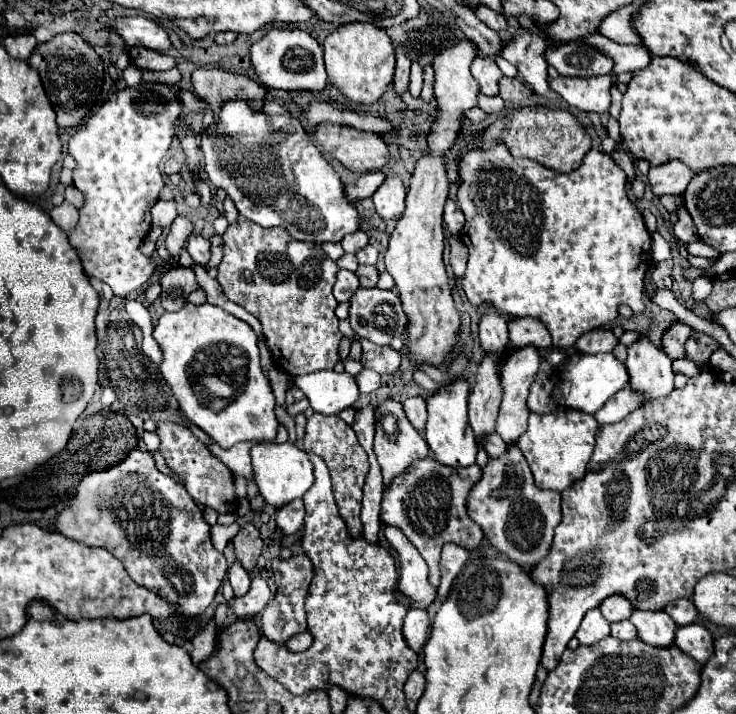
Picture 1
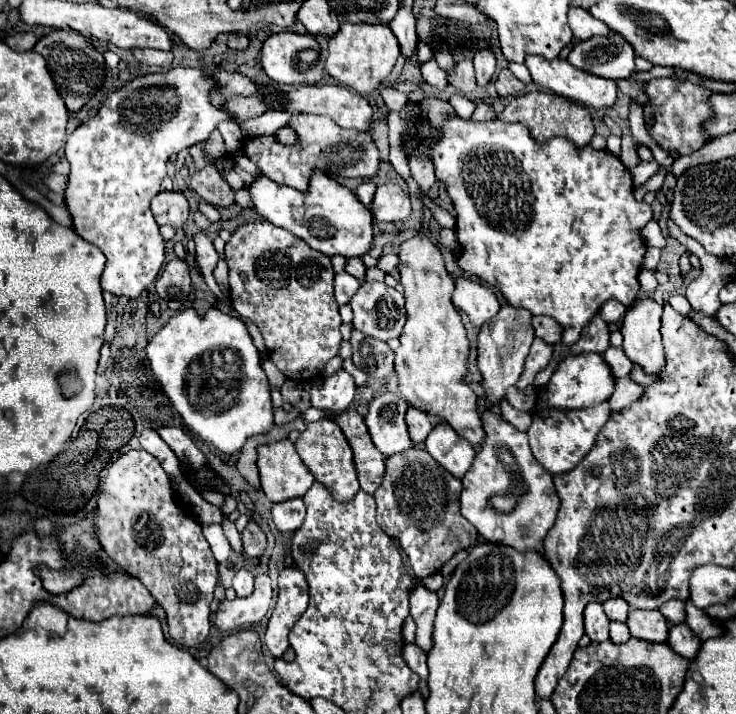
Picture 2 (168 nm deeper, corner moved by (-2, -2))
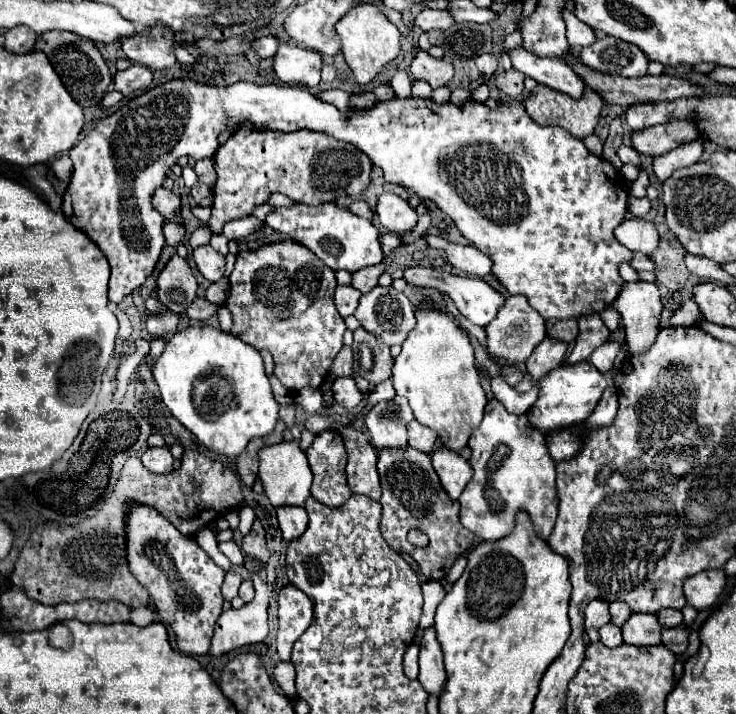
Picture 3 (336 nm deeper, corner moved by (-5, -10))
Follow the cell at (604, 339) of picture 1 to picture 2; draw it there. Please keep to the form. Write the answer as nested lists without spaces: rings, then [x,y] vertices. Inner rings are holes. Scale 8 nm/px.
[[[594,315],[594,319],[584,327],[578,343],[574,343],[570,347],[572,355],[580,355],[580,353],[604,353],[610,347],[610,331],[608,331],[608,323],[600,317]]]

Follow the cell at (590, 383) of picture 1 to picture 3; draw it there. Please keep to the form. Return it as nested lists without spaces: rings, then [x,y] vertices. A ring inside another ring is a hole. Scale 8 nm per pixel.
[[[587,361],[575,365],[559,365],[539,381],[539,397],[533,409],[527,411],[529,423],[533,423],[533,427],[537,427],[541,433],[553,433],[581,425],[597,407],[605,387],[607,387],[605,377]]]

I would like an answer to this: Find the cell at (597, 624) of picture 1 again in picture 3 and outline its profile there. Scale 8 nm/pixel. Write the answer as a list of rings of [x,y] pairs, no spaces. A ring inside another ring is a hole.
[[[593,599],[585,607],[585,633],[591,641],[597,641],[597,629],[609,623],[609,603],[603,599]]]

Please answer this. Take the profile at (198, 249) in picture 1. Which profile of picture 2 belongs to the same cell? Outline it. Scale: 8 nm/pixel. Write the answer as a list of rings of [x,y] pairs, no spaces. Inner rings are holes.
[[[196,233],[194,235],[194,243],[196,243],[196,263],[198,263],[200,271],[202,271],[202,277],[204,277],[209,290],[218,300],[229,303],[229,298],[220,291],[219,286],[214,281],[214,277],[212,277],[212,269],[218,263],[218,253],[214,251],[212,239],[206,233]]]

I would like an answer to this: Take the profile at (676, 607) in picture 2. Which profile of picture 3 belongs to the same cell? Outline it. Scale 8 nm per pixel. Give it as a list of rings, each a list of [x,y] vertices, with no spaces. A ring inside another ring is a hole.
[[[661,609],[657,613],[657,619],[659,619],[661,627],[679,627],[683,623],[683,615],[677,609]]]

